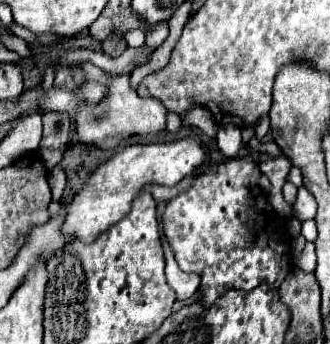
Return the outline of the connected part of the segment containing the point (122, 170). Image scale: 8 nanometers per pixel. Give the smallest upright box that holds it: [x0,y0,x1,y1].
[62,138,204,244]

